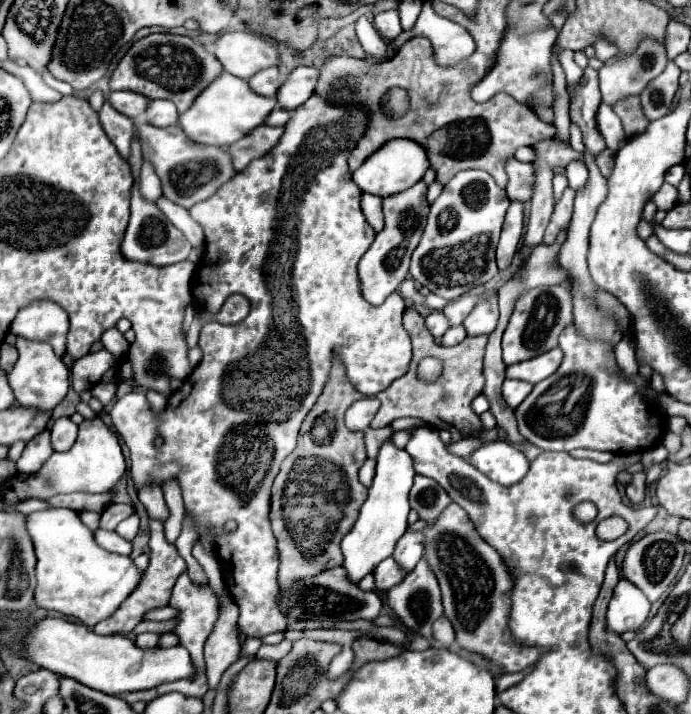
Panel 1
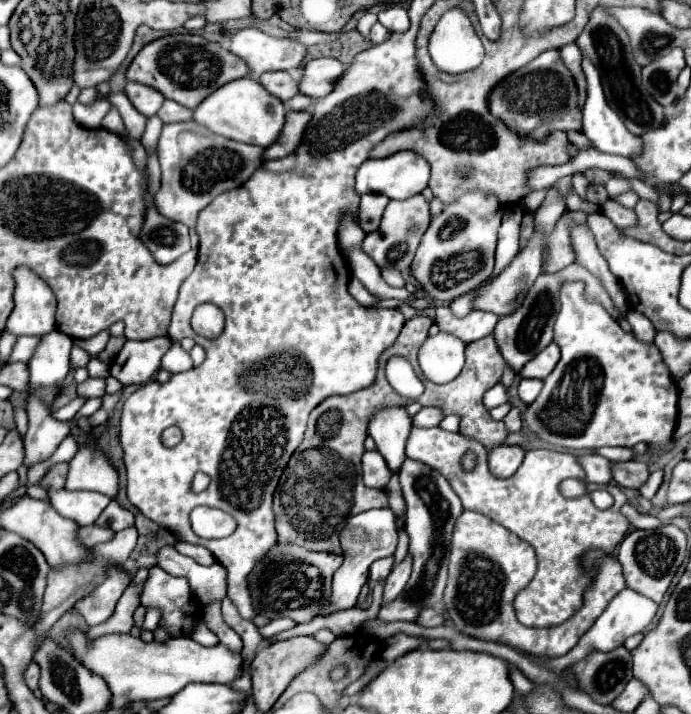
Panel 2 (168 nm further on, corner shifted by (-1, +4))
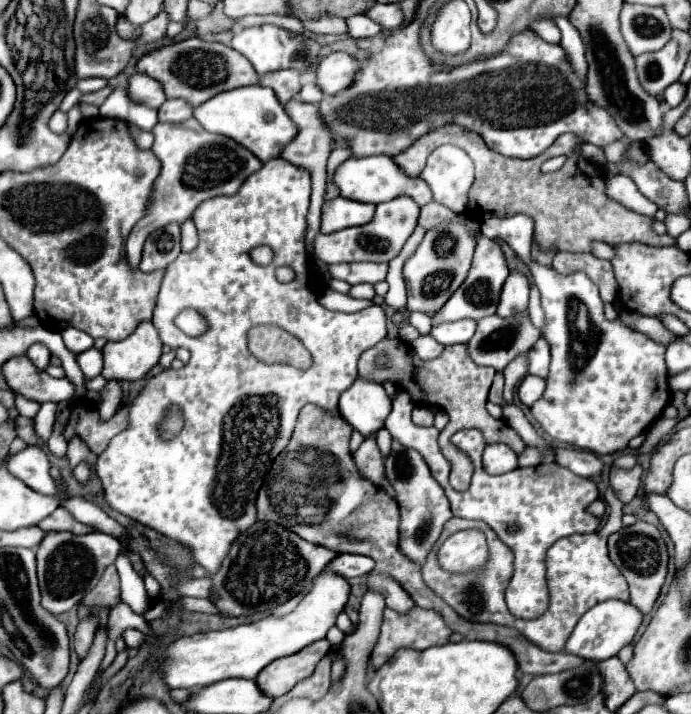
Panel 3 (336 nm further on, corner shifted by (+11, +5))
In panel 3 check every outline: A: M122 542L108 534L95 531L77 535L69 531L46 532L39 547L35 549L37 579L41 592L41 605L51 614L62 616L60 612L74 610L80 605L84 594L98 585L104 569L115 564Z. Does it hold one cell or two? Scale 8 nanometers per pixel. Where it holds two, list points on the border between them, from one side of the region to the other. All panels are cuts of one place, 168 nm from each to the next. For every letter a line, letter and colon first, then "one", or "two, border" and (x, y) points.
A: one

